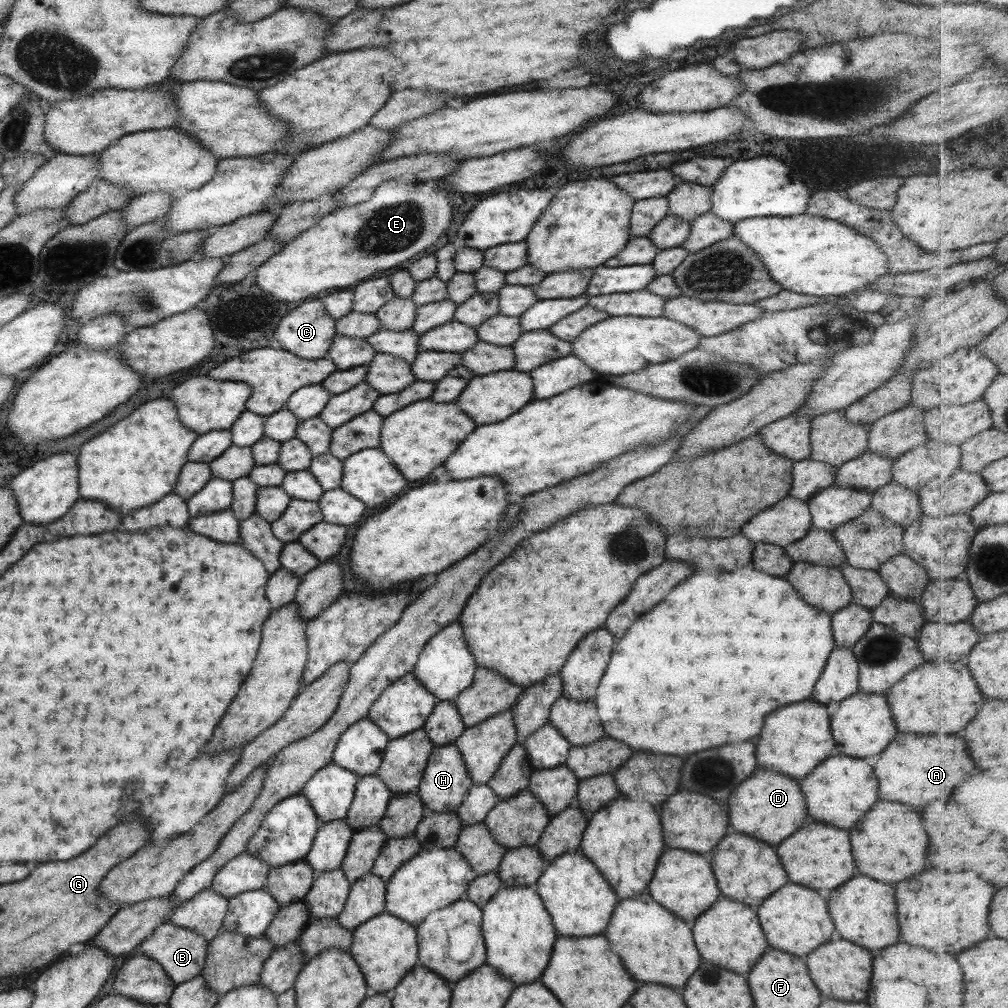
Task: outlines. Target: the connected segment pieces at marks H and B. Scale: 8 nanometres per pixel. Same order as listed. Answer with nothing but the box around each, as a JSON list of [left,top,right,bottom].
[[416,744,471,813],[139,920,208,985]]

